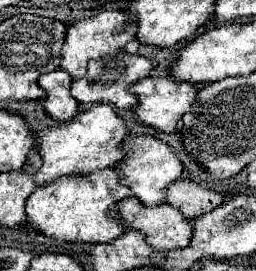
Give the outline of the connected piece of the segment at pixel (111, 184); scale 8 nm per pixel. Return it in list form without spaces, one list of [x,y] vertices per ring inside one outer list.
[[[103,168],[85,176],[63,176],[47,186],[39,186],[25,204],[27,228],[41,232],[57,242],[89,242],[107,244],[121,236],[125,228],[109,216],[109,206],[131,196],[131,190],[119,184],[117,172],[113,168]]]

